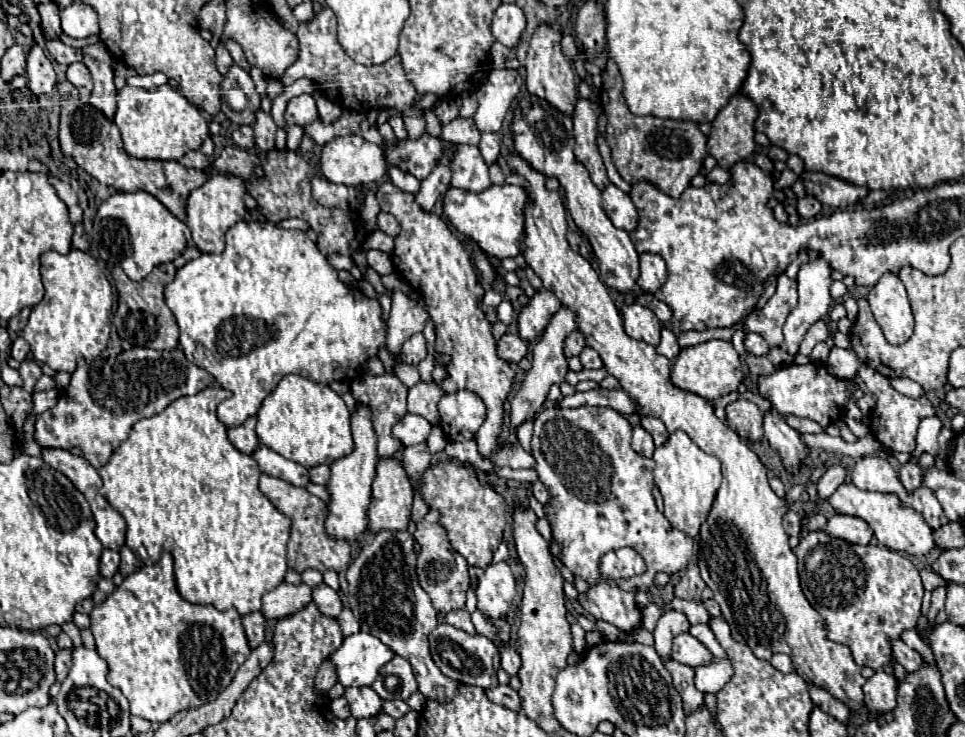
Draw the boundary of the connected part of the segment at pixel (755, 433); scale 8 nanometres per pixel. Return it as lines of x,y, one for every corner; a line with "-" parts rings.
737,400
729,404
725,410
727,410
727,424
733,432
737,432
741,438
753,444
763,440
763,412
757,408
755,402

